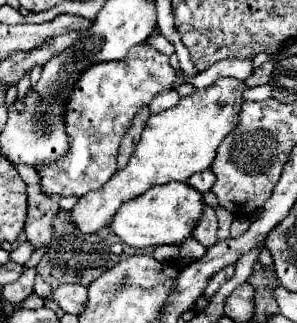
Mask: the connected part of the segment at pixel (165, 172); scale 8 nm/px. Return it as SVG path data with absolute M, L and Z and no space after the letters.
M220 78L212 86L196 90L194 94L182 98L174 108L152 114L146 120L146 128L134 154L130 156L128 166L116 172L102 188L82 196L72 208L74 226L80 232L98 232L100 228L110 224L112 216L124 202L140 196L148 188L172 180L186 182L192 174L208 170L220 142L238 126L242 110L240 104L244 102L242 92L246 88L248 86L244 80Z

